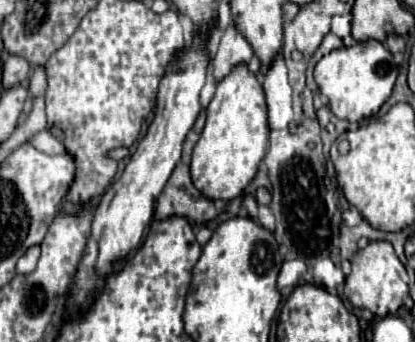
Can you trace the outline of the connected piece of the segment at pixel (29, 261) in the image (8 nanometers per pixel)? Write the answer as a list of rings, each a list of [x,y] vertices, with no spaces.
[[[39,245],[33,246],[25,252],[25,254],[18,260],[16,266],[16,272],[18,274],[27,274],[32,272],[37,265],[41,254],[41,248]]]

